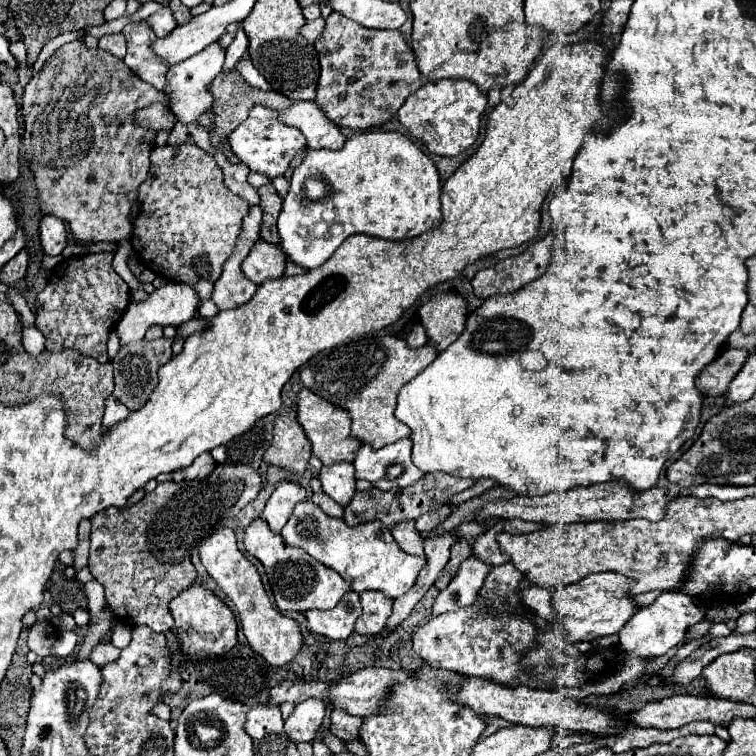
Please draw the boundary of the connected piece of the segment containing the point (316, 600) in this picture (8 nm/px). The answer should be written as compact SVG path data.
M261 518L245 530L243 544L245 544L249 554L253 554L257 560L261 560L261 564L267 572L271 590L273 590L275 604L281 612L329 610L329 608L337 606L337 602L341 600L341 596L345 592L349 592L349 582L347 580L339 578L335 570L329 570L327 566L313 560L303 550L287 546L285 540L281 538L281 534L271 534L267 522L261 520Z

